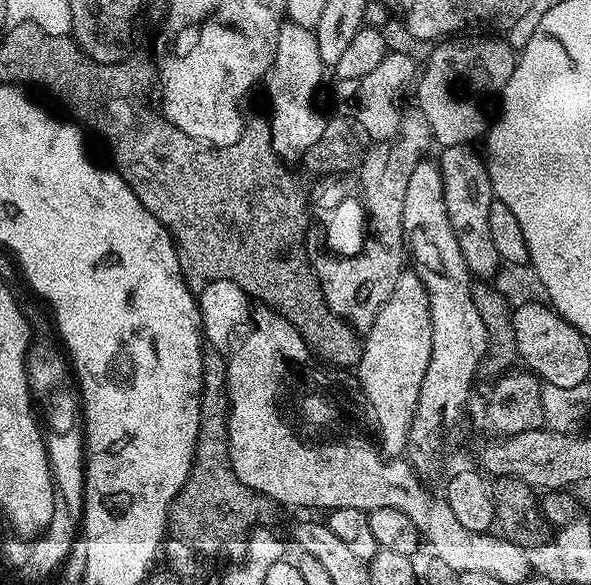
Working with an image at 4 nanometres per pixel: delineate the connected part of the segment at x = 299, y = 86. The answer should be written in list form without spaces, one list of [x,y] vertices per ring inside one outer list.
[[[281,23],[276,48],[272,54],[272,65],[262,83],[262,88],[268,94],[266,118],[272,134],[272,152],[281,160],[303,160],[311,147],[321,146],[320,138],[326,119],[312,108],[312,94],[323,81],[324,71],[326,65],[318,54],[315,30],[300,27],[297,23]]]

